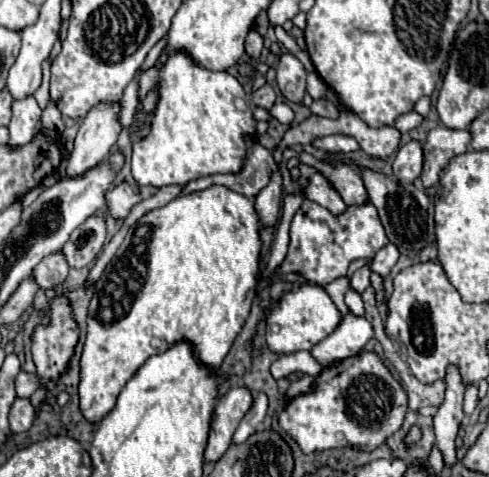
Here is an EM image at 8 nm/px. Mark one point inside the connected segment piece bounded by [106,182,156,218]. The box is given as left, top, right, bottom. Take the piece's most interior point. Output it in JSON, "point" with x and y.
{"point":[119,199]}

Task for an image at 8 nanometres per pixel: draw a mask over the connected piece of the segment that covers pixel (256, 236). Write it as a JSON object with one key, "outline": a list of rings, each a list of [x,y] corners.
{"outline":[[[210,186],[202,192],[194,192],[188,196],[180,196],[174,198],[170,204],[148,212],[146,216],[142,216],[134,228],[128,230],[124,242],[120,244],[120,248],[116,250],[112,262],[106,266],[104,274],[100,276],[100,280],[94,286],[94,294],[88,306],[88,318],[86,318],[86,342],[84,342],[84,350],[82,350],[82,358],[80,358],[80,386],[78,386],[78,398],[80,402],[80,412],[82,416],[90,422],[90,424],[98,424],[106,418],[106,414],[116,406],[116,398],[122,392],[122,388],[126,386],[126,382],[136,374],[136,370],[154,354],[166,352],[170,346],[174,346],[176,342],[186,342],[192,346],[194,356],[198,358],[198,362],[202,366],[208,368],[218,368],[226,354],[232,348],[234,338],[240,334],[248,314],[250,314],[250,306],[256,298],[256,276],[258,276],[258,254],[260,254],[260,224],[258,224],[258,214],[254,212],[254,204],[242,196],[236,194],[232,190],[228,190],[226,186]]]}

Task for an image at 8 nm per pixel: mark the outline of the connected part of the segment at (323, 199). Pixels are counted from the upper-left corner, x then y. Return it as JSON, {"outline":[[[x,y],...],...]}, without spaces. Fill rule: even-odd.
{"outline":[[[314,172],[314,174],[308,178],[308,186],[306,186],[306,190],[304,190],[304,196],[306,196],[308,200],[314,200],[314,202],[322,204],[324,208],[330,208],[330,212],[334,212],[334,214],[346,210],[346,204],[344,204],[344,200],[340,198],[340,194],[330,186],[330,182],[328,182],[326,178],[324,178],[322,174],[318,174],[318,172]]]}

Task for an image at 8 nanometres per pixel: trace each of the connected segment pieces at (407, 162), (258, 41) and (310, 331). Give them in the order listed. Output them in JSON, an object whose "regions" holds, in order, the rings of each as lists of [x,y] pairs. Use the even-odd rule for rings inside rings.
{"regions":[[[[410,140],[404,146],[400,146],[394,158],[394,176],[402,182],[414,182],[422,174],[422,164],[422,144],[418,140]]],[[[250,30],[246,36],[246,54],[252,60],[258,60],[260,52],[262,52],[262,36],[256,30]]],[[[302,284],[294,290],[282,294],[266,318],[266,342],[276,354],[288,354],[296,350],[310,350],[314,344],[322,342],[338,324],[342,314],[338,312],[332,298],[322,286]]]]}

